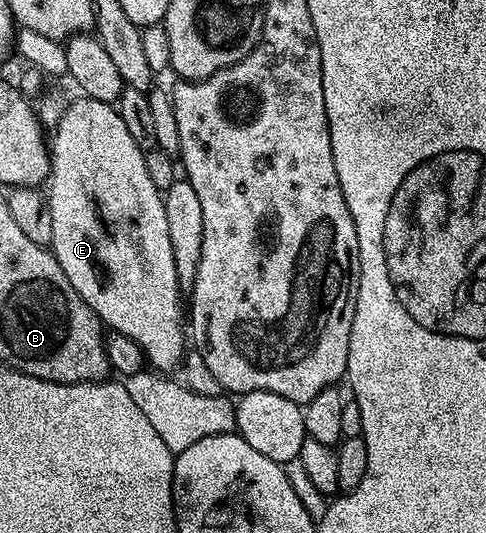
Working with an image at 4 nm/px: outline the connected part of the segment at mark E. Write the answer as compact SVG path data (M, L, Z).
M78 97L75 103L73 101L67 102L66 111L60 117L54 134L56 135L54 139L52 137L52 142L48 147L50 152L48 198L52 213L52 241L49 246L53 250L56 261L60 265L60 269L64 269L64 277L68 277L68 281L72 281L72 289L76 289L76 293L80 293L80 297L97 313L98 318L111 332L124 337L132 337L132 341L136 341L136 345L140 345L145 362L155 372L170 373L177 363L179 366L183 362L184 352L188 347L186 344L187 332L184 330L184 295L178 289L176 261L172 261L172 241L168 238L168 221L164 214L162 192L156 189L156 185L152 185L152 177L148 177L146 151L140 145L136 145L132 133L128 133L124 121L111 104L101 103L89 97Z

